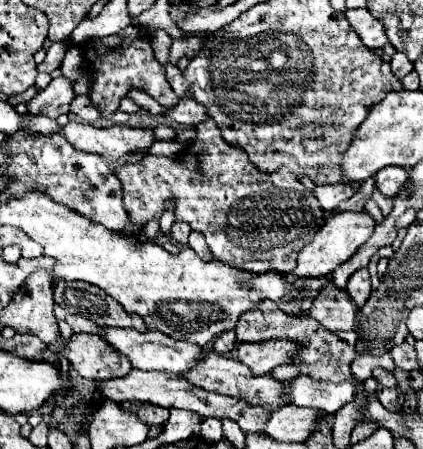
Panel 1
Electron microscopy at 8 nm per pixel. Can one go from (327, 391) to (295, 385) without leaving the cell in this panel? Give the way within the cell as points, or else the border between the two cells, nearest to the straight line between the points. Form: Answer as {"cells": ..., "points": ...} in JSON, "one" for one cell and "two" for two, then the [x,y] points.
{"cells":"one","points":[[312,386]]}

